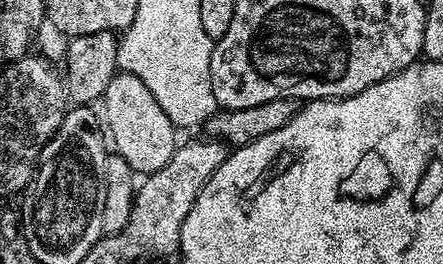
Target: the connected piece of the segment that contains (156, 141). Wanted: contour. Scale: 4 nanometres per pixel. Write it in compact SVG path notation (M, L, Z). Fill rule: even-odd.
M115 72L112 82L108 82L108 90L102 95L100 104L101 107L106 107L104 128L112 141L113 151L126 160L135 174L158 172L162 166L168 166L180 143L180 132L141 78L131 72Z

